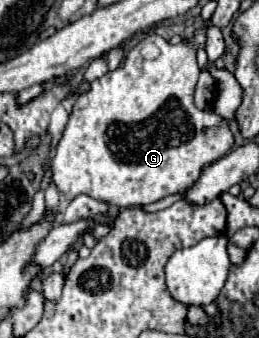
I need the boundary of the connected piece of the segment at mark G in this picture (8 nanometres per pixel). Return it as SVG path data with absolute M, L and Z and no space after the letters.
M151 32L129 50L123 66L91 82L91 90L77 98L57 146L57 156L51 160L53 182L67 200L87 194L119 208L151 204L183 192L199 178L205 166L223 158L231 150L233 134L225 118L209 110L199 110L193 104L193 92L201 72L195 52L203 46L205 32L197 32L195 38L179 44L169 44L165 38Z

